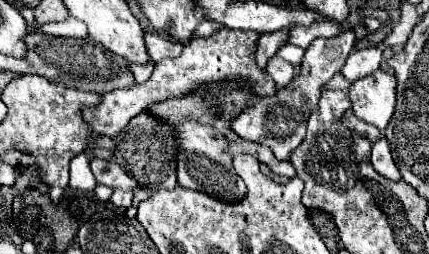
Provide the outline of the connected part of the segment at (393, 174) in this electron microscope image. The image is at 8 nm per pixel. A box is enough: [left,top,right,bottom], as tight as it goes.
[370,136,400,180]

